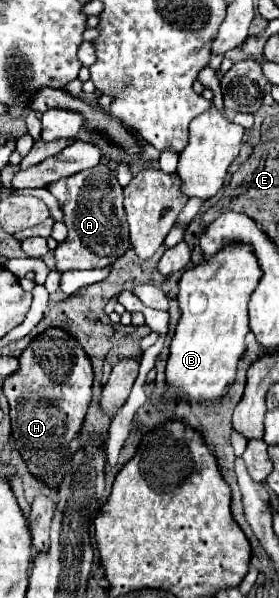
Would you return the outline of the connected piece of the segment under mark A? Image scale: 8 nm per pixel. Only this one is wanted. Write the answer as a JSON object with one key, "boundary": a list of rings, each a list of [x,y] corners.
{"boundary":[[[99,163],[79,175],[59,179],[59,183],[53,183],[47,189],[59,199],[65,213],[65,225],[69,229],[67,241],[55,249],[59,271],[109,267],[125,255],[129,249],[129,231],[123,209],[123,189],[107,165]]]}

